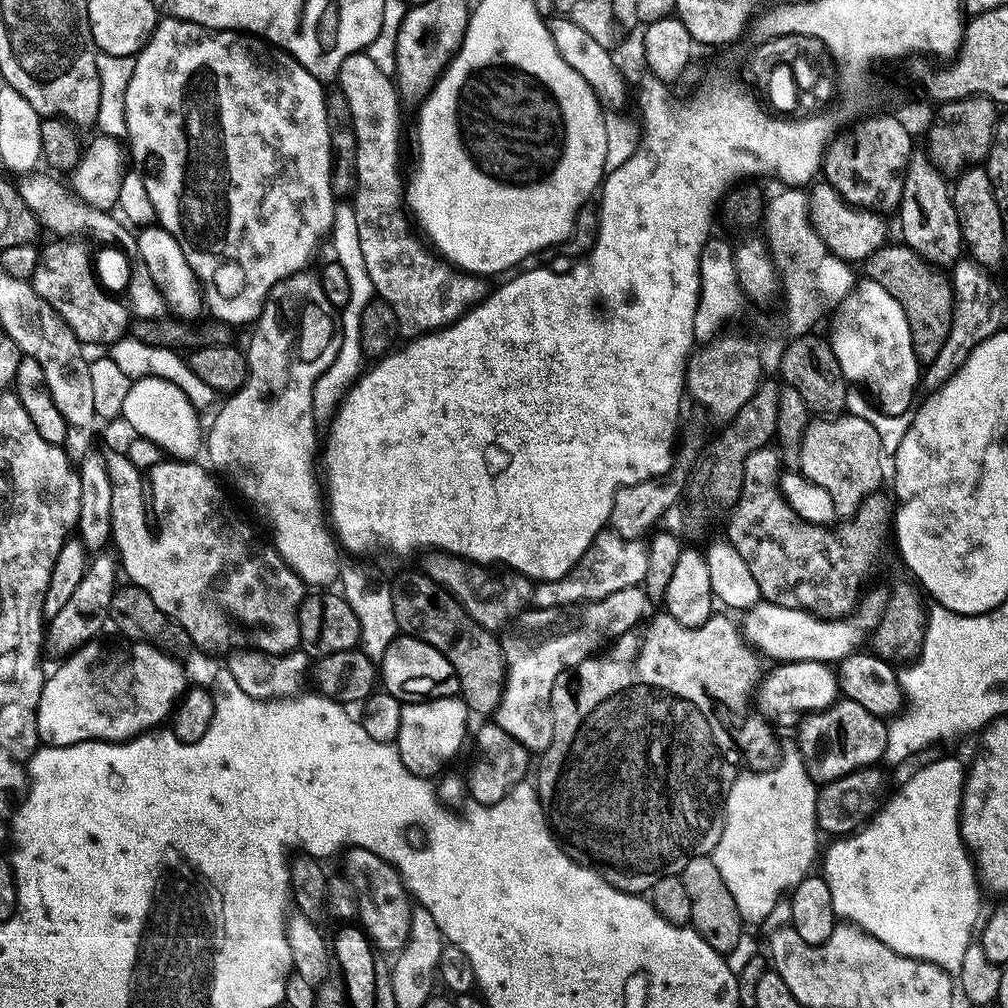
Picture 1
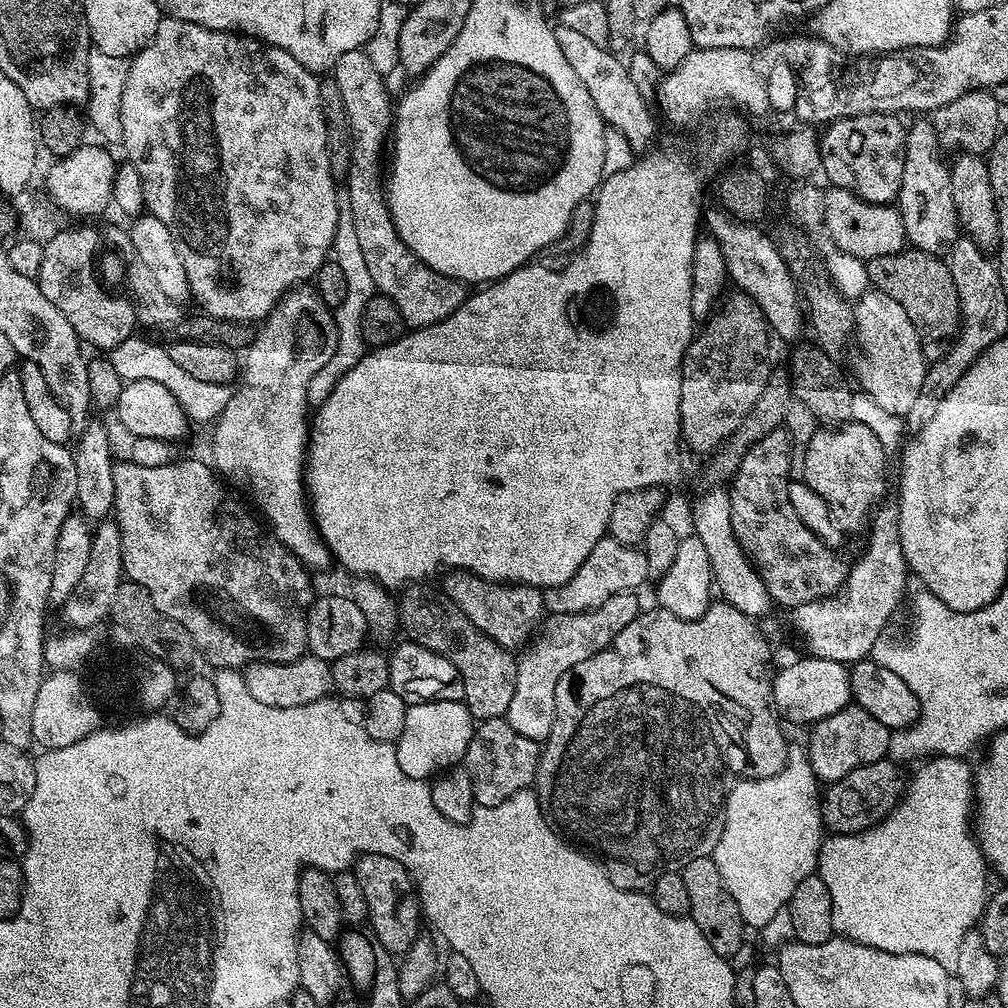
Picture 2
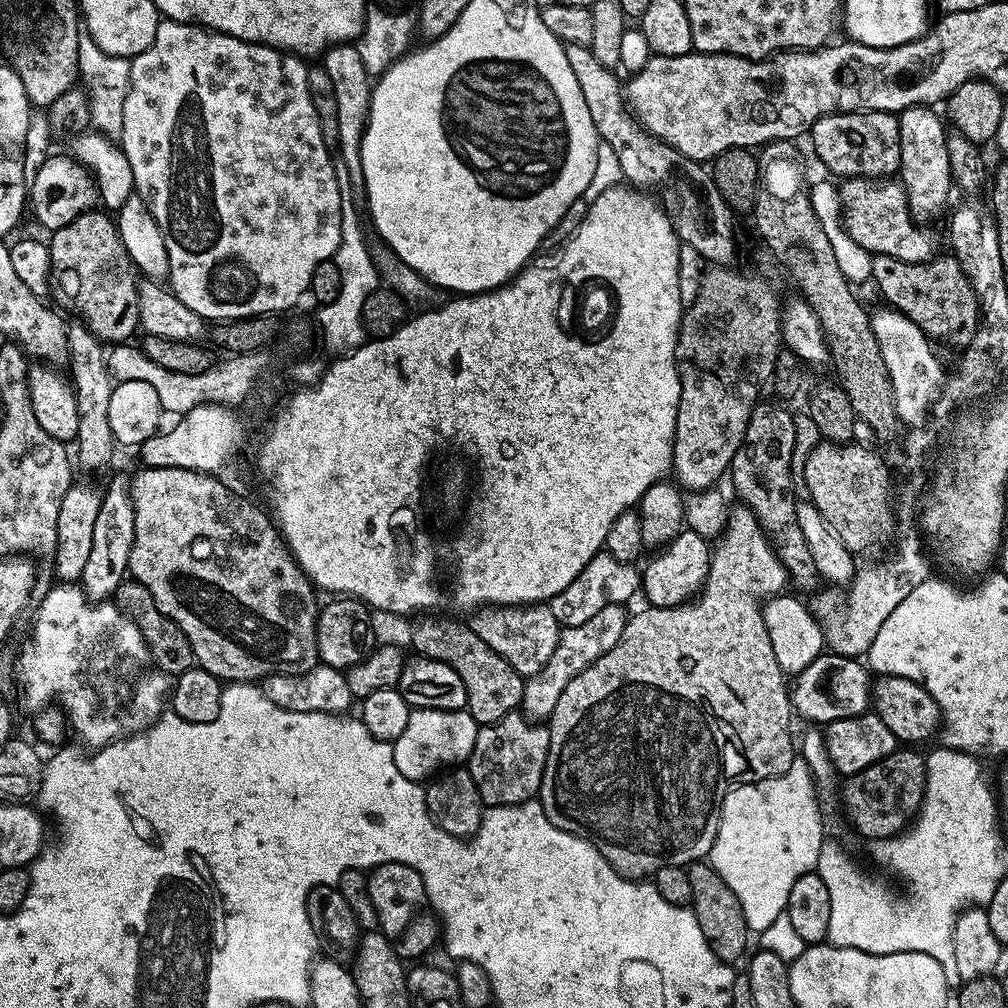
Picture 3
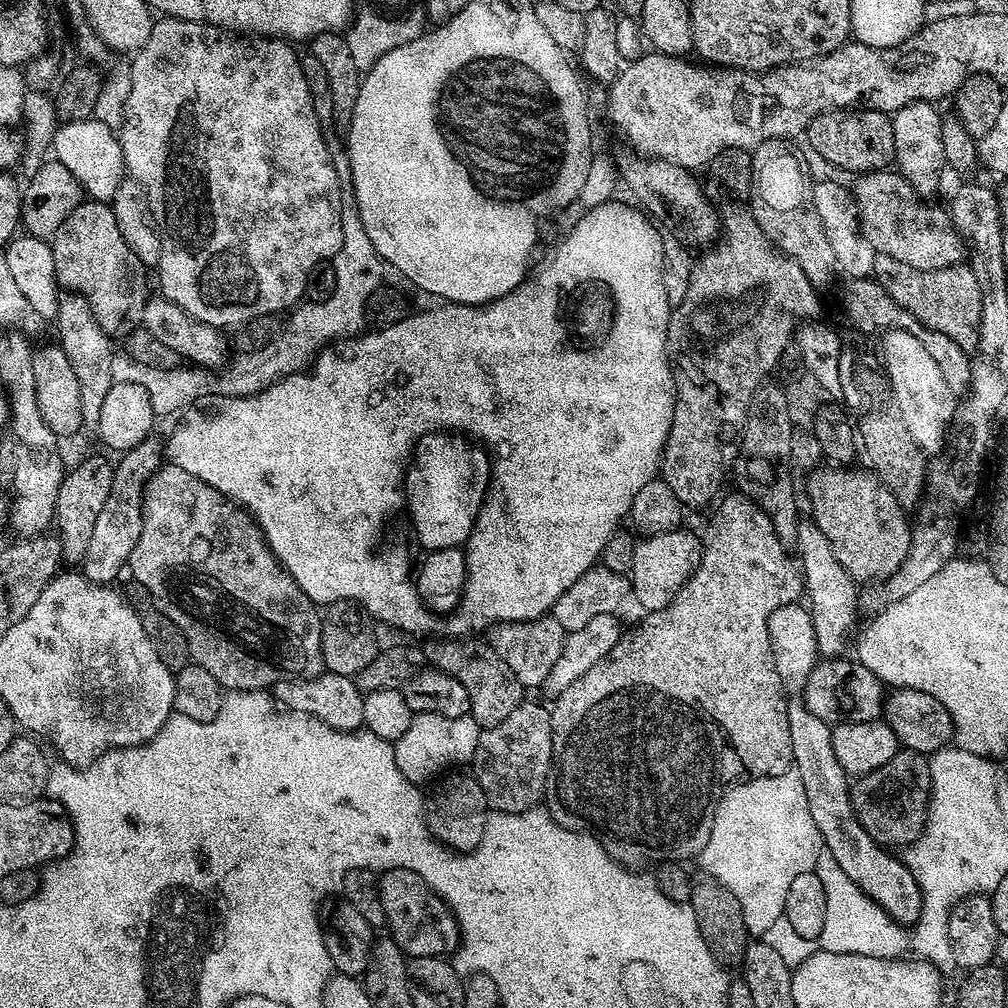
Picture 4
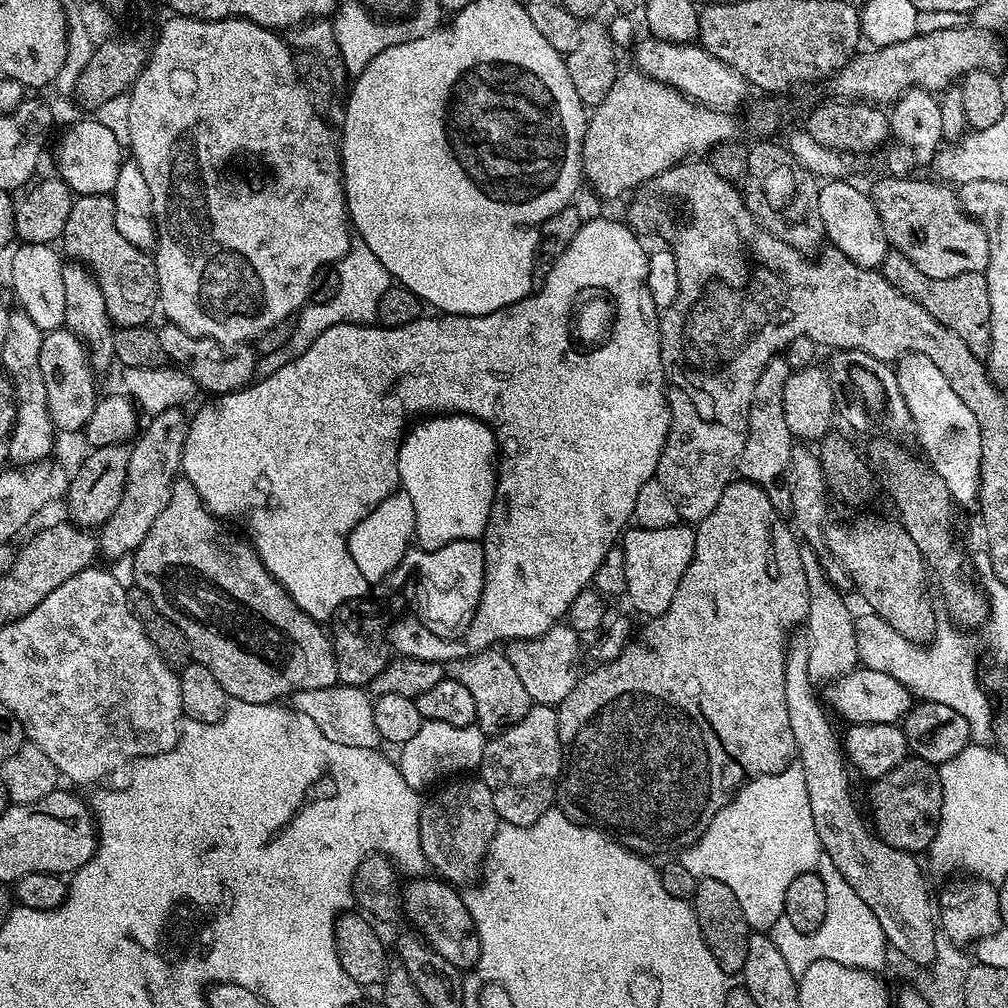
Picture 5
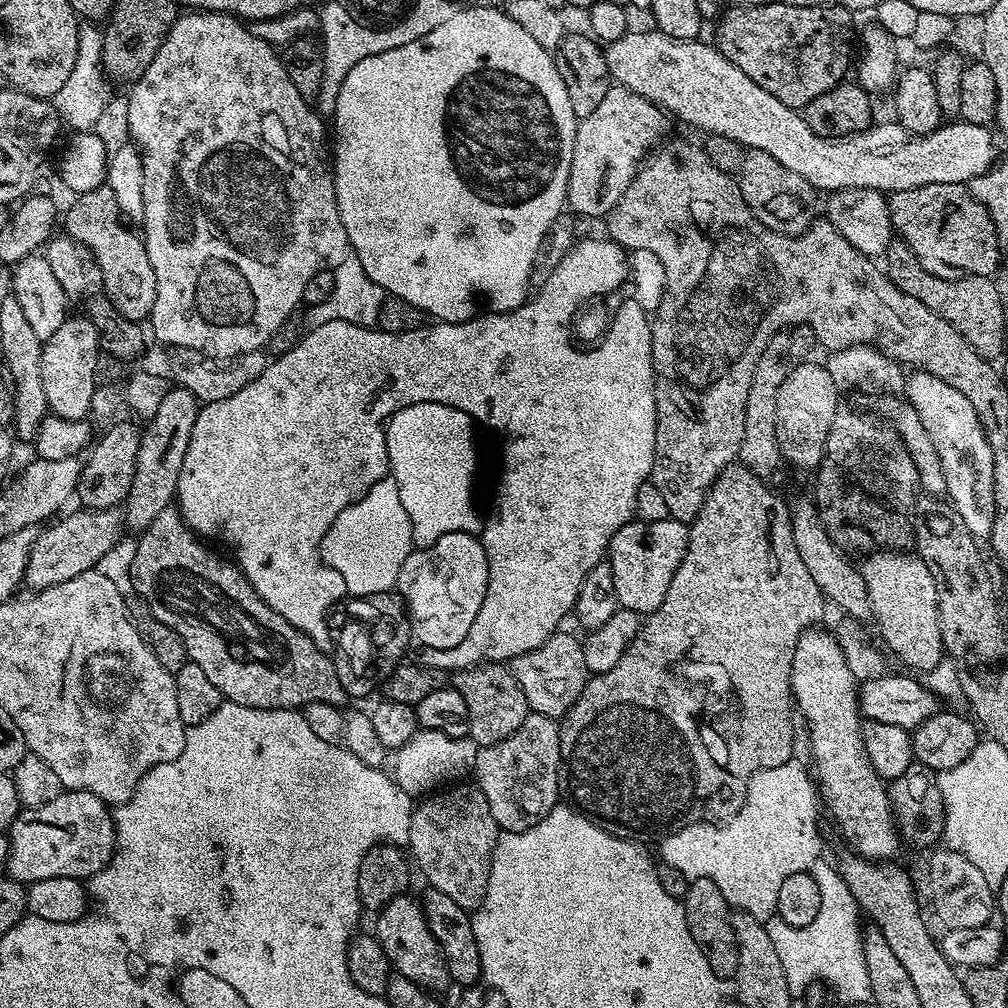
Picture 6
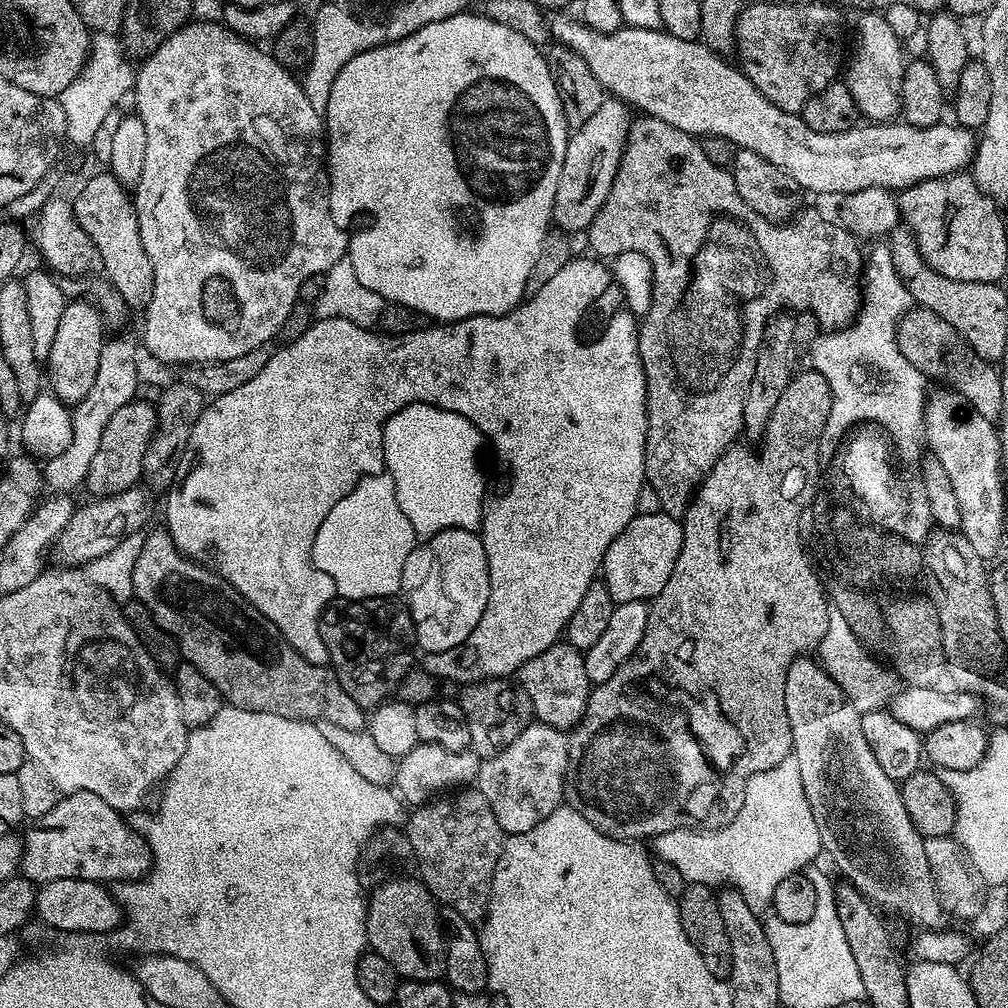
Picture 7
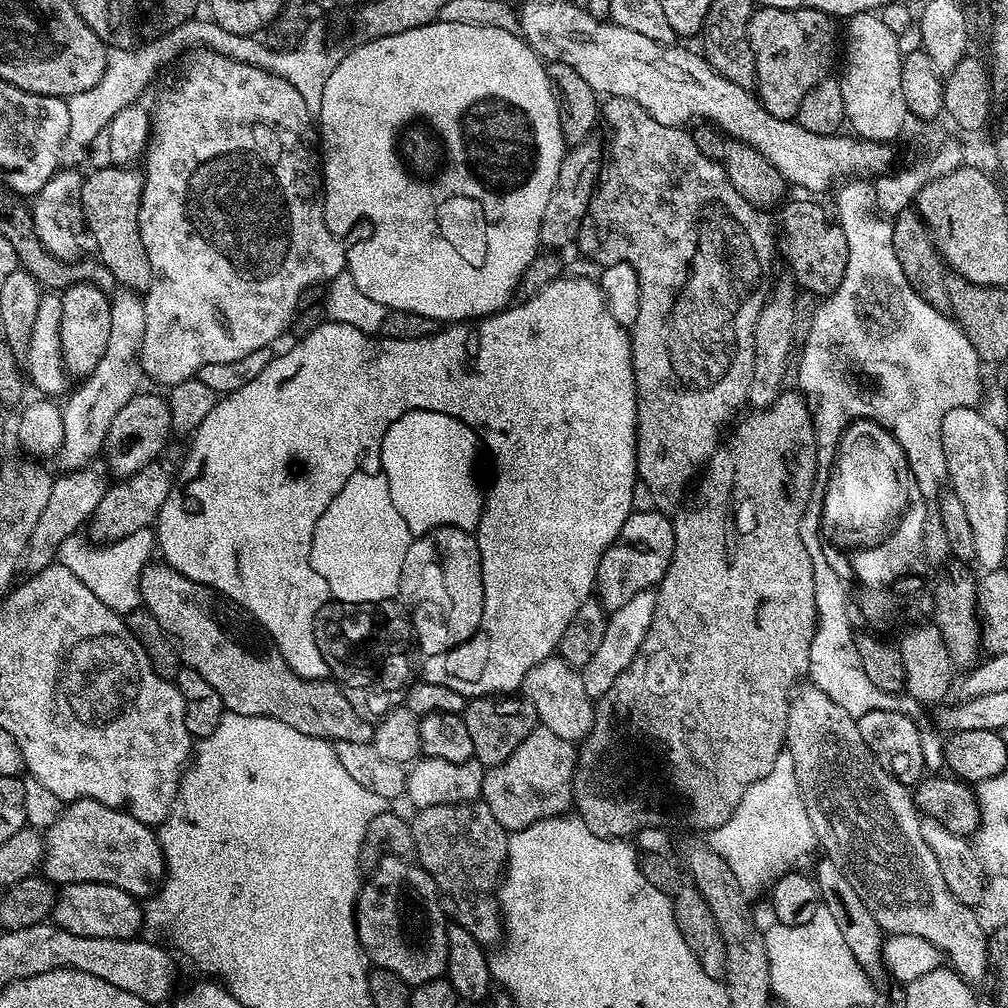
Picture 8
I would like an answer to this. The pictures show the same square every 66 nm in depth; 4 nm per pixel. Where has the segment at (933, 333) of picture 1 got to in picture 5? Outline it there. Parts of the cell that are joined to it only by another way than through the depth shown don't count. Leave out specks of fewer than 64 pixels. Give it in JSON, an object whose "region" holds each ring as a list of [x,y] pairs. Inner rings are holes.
{"region":[[[889,250],[886,258],[880,263],[880,273],[887,278],[890,286],[894,286],[902,294],[914,298],[926,314],[930,314],[946,330],[954,330],[970,350],[978,357],[987,357],[990,350],[990,293],[986,290],[986,278],[982,272],[971,272],[955,276],[952,280],[930,278],[930,274],[922,274],[906,254]]]}

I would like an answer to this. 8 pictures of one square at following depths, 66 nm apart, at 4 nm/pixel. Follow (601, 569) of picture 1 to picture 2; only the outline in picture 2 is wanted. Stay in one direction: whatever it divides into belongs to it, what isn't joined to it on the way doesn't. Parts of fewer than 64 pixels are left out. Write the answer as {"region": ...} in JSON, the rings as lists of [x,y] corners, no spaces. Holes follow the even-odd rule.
{"region":[[[605,538],[596,543],[582,566],[563,586],[545,589],[545,609],[553,615],[589,612],[602,603],[611,601],[618,594],[640,587],[648,579],[646,558],[639,547],[628,547],[611,538]]]}

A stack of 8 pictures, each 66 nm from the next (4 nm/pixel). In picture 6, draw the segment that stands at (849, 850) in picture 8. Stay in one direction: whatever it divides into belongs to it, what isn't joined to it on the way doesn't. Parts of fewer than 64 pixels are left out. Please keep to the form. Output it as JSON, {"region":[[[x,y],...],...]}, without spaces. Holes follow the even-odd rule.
{"region":[[[809,630],[798,638],[790,682],[795,707],[799,715],[804,715],[808,727],[818,796],[823,807],[825,804],[832,811],[837,830],[848,839],[855,855],[873,862],[888,862],[902,847],[902,839],[892,815],[889,785],[876,773],[862,746],[858,680],[852,675],[836,636],[831,631],[816,631],[820,630]]]}

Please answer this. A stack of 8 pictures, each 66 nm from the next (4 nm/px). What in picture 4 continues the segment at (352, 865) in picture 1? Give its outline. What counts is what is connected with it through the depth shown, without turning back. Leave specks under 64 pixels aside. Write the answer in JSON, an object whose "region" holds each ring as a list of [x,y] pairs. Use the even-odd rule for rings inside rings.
{"region":[[[405,868],[381,871],[378,876],[378,887],[387,931],[397,946],[403,950],[405,957],[443,957],[452,940],[454,944],[454,937],[458,932],[456,918],[444,900],[433,894],[426,886],[426,882],[418,878],[416,872]]]}

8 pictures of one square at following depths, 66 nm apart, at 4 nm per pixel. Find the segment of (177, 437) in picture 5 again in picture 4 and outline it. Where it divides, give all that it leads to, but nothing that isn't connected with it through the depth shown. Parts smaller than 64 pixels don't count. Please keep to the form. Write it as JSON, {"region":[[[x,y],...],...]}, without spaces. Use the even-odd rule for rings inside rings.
{"region":[[[152,438],[125,451],[119,458],[120,465],[115,465],[113,488],[106,504],[95,521],[94,534],[91,535],[89,550],[80,563],[81,573],[92,584],[113,585],[114,581],[128,565],[134,546],[138,542],[138,534],[142,534],[142,518],[144,517],[144,488],[151,478],[162,467],[162,452],[156,449]]]}

